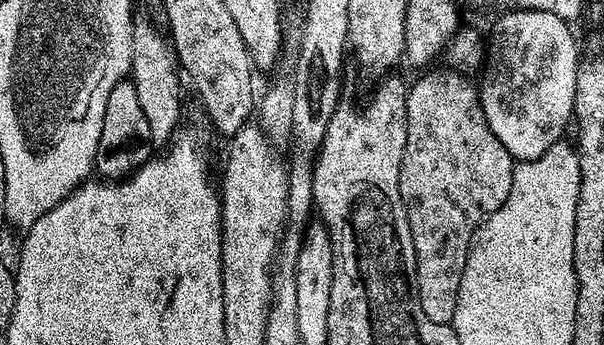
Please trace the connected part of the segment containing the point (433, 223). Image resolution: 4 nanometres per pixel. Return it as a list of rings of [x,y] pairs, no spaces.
[[[425,75],[408,88],[407,149],[399,169],[399,193],[407,209],[411,225],[411,241],[415,245],[417,262],[417,292],[423,313],[431,321],[452,324],[467,253],[473,244],[477,226],[489,212],[499,209],[511,193],[515,160],[499,137],[488,126],[488,119],[481,108],[481,97],[476,82],[461,75]]]

